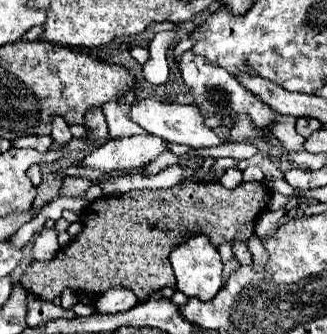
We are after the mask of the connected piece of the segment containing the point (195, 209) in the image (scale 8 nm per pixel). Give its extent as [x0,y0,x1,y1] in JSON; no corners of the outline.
[23,181,271,301]

